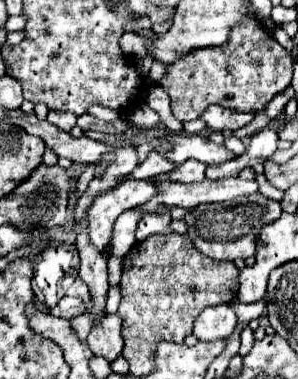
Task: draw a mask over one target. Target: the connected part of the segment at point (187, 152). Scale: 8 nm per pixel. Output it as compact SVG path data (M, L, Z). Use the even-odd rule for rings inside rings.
M167 134L167 138L173 142L173 150L157 148L157 152L179 164L183 164L189 158L195 158L205 164L223 164L223 162L237 158L237 154L233 154L225 146L213 144L211 140L207 140L203 136L183 136L183 134L171 136L171 134Z

